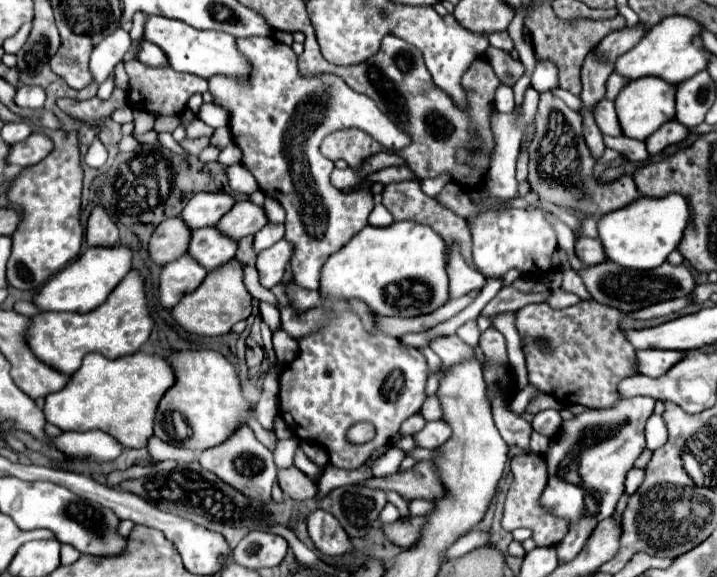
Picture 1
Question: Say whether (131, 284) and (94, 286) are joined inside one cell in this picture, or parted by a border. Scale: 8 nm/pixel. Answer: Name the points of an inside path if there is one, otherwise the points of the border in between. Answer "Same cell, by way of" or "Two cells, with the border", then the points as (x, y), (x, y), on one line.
Two cells, with the border (41, 312), (87, 313), (88, 311), (96, 310), (96, 307), (100, 307), (102, 303), (106, 302), (114, 287), (131, 270)

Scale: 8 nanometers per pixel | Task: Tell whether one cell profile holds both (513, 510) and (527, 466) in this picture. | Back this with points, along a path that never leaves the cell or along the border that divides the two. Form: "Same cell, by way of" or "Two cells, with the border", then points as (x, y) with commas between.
Same cell, by way of (512, 509)

